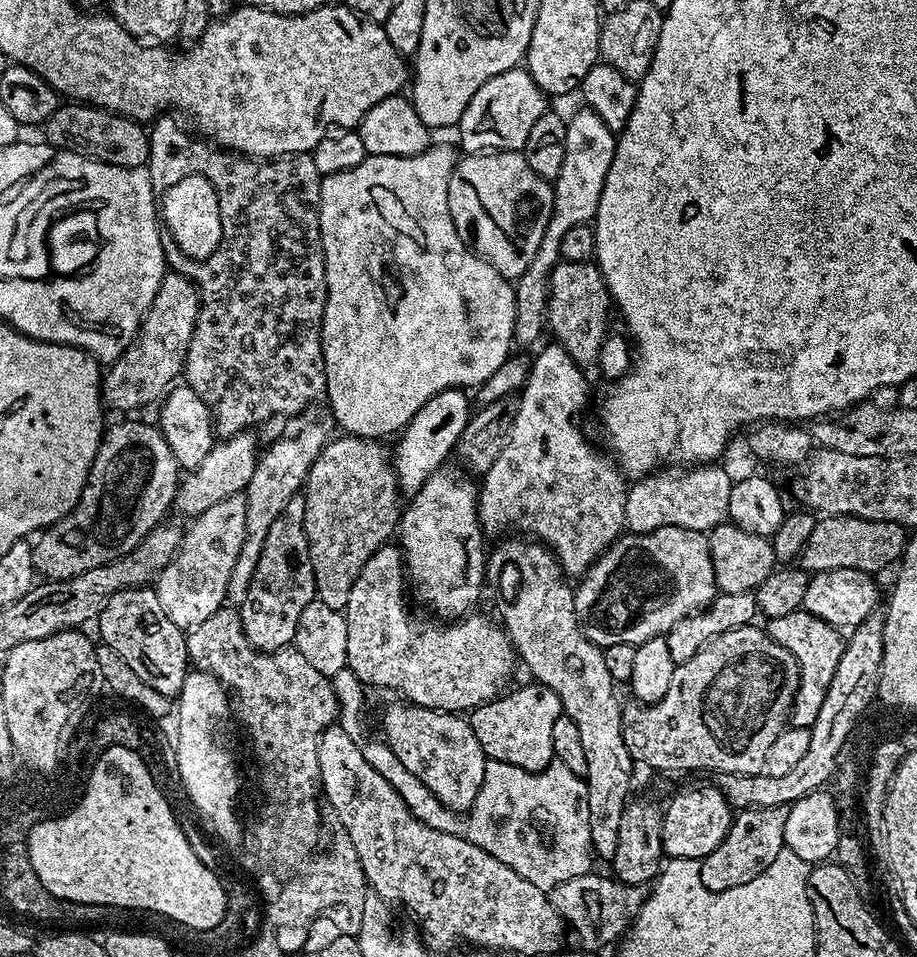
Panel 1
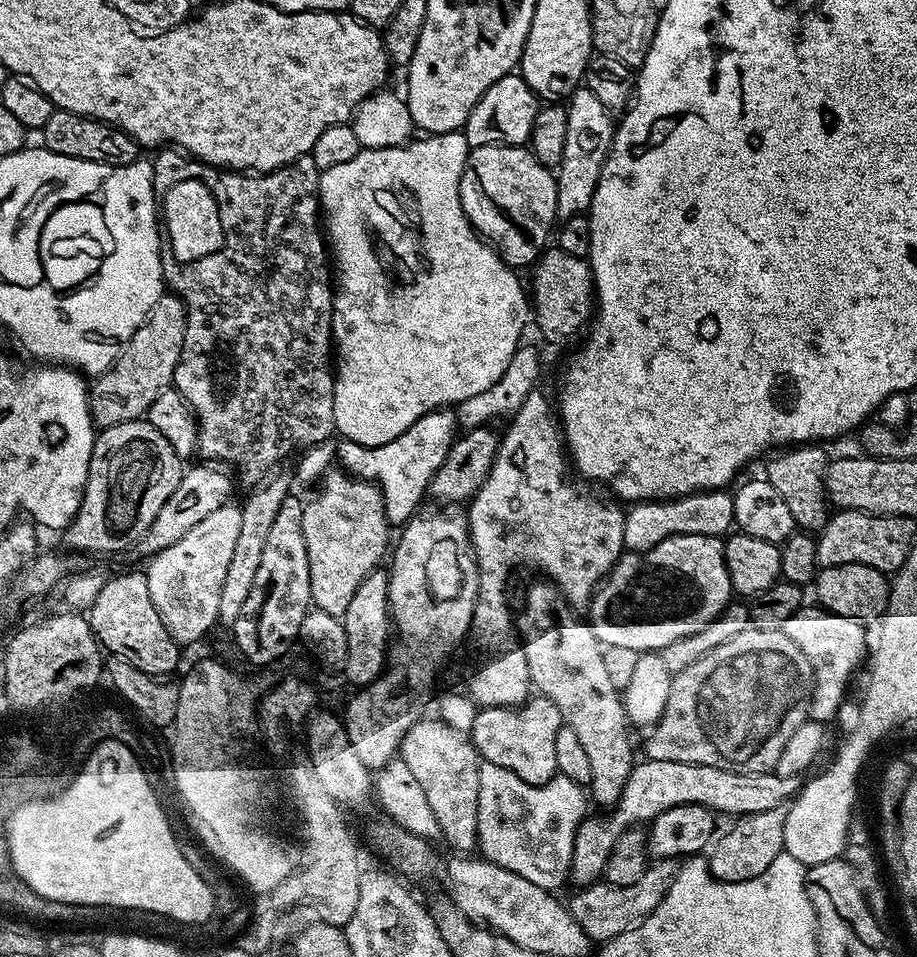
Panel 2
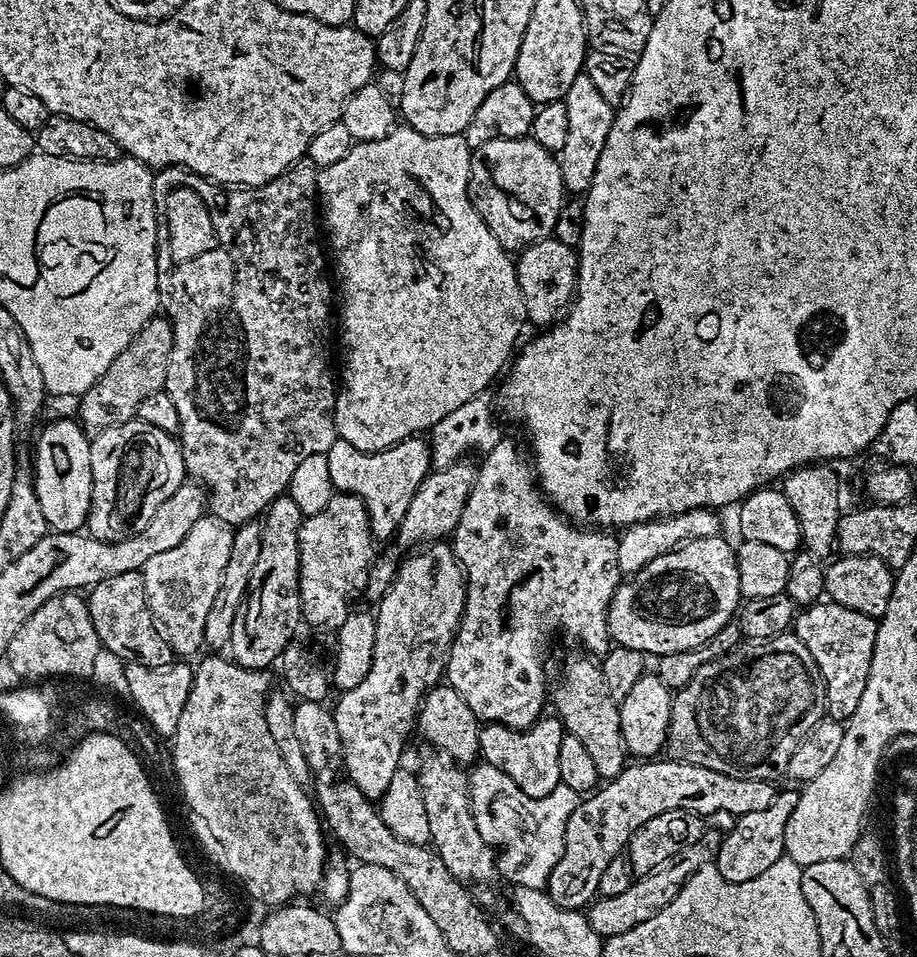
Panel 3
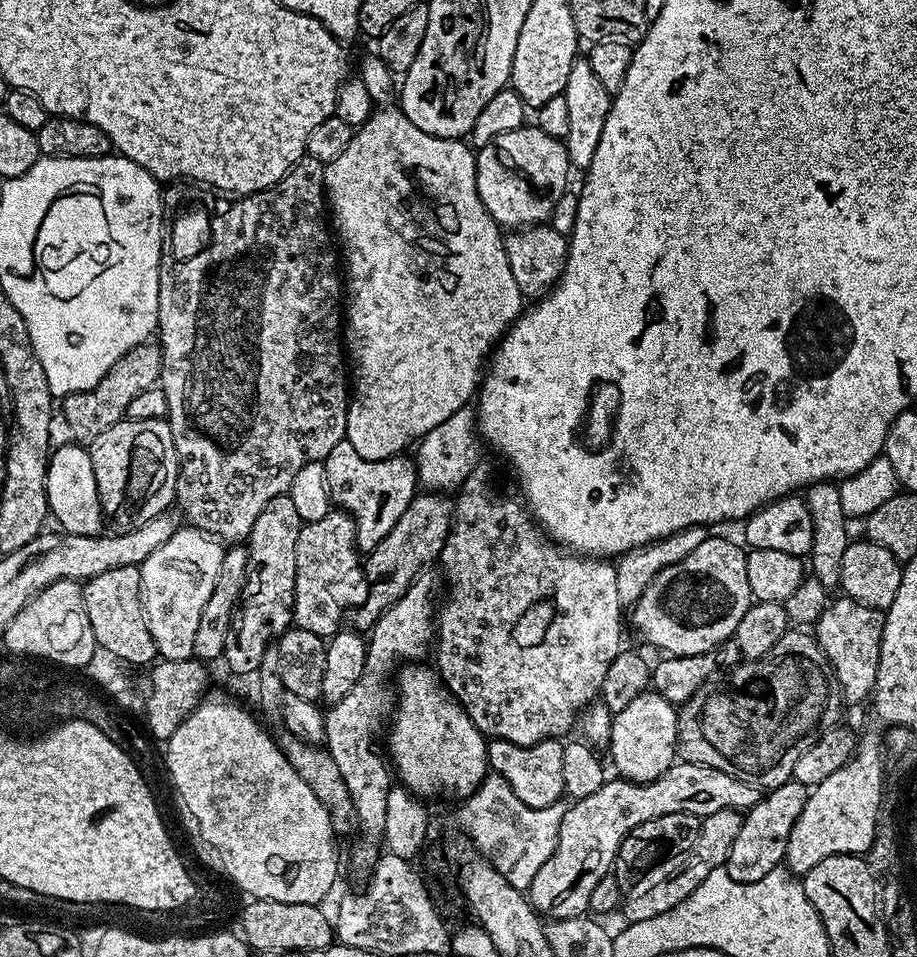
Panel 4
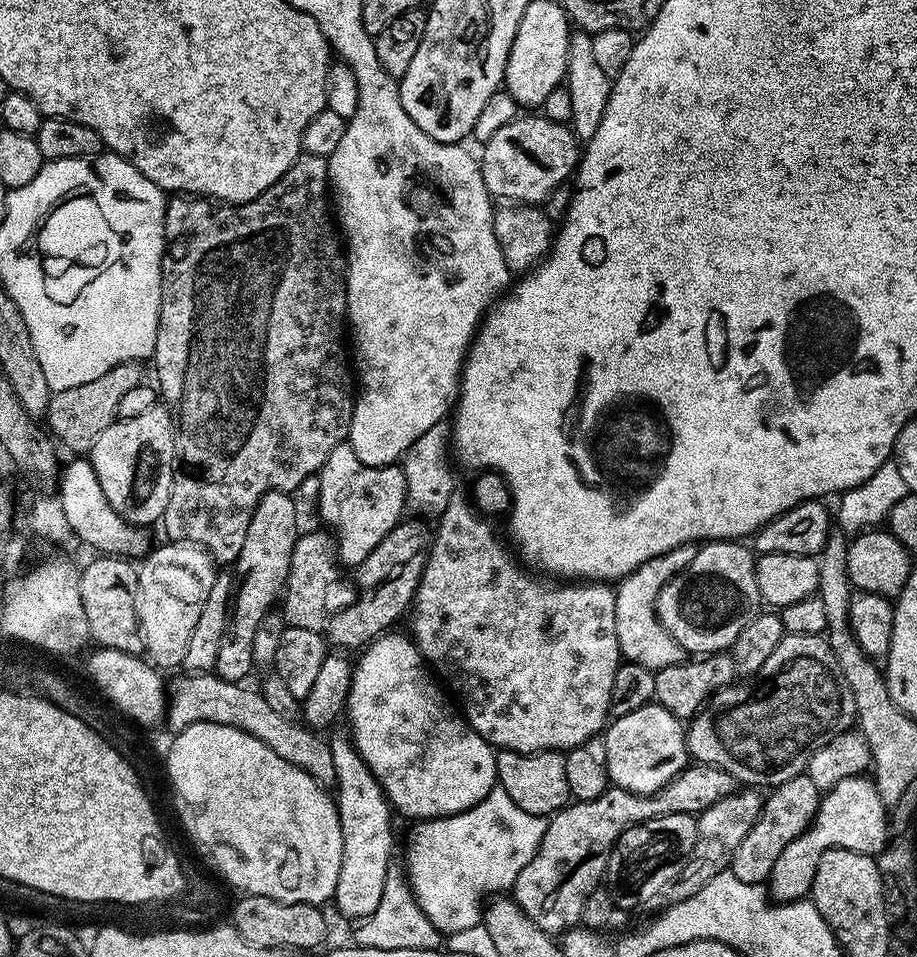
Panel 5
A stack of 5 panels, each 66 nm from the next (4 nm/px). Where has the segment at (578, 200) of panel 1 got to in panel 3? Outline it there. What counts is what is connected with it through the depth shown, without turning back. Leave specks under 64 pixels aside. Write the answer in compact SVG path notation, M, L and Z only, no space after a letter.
M583 74L574 78L563 102L566 106L566 126L570 130L566 134L566 146L562 146L558 153L562 182L569 193L584 194L594 178L594 170L598 170L598 158L602 158L602 146L606 146L606 134L610 134L614 106L602 98L594 82Z

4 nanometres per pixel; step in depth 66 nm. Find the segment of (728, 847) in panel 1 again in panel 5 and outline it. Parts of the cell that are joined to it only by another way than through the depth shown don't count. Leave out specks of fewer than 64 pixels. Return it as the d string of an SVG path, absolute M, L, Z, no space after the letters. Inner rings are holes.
M807 774L790 778L786 782L775 785L767 793L763 801L760 816L750 826L750 834L738 842L732 855L730 871L738 882L746 882L749 886L760 886L767 881L769 874L774 870L774 862L794 838L798 838L818 814L818 806L822 799L822 789L810 782ZM769 795L769 796L768 796Z

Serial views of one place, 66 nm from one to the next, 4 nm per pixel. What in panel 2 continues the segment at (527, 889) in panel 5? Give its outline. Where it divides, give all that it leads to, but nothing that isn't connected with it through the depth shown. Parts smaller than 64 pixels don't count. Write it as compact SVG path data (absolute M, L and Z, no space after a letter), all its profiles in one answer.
M641 759L633 767L630 778L620 795L620 801L611 809L609 816L585 815L576 827L574 854L570 869L571 883L587 886L603 877L604 867L614 850L614 842L633 826L644 826L656 819L658 814L673 806L701 804L713 813L725 812L731 818L762 814L762 810L774 810L774 806L788 804L802 787L800 776L777 776L775 771L762 774L742 774L730 770L718 770L718 766L698 766L686 762L658 762Z

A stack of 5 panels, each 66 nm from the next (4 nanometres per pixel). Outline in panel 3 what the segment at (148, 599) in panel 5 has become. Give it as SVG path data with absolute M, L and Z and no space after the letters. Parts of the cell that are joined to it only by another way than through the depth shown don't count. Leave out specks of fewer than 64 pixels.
M205 514L198 522L194 522L194 526L190 526L186 538L182 538L182 542L174 546L174 550L162 550L162 554L154 554L154 558L150 558L150 562L144 564L142 575L148 609L177 657L192 658L188 656L194 655L198 650L201 651L204 643L203 627L206 623L206 614L209 613L214 596L218 592L219 583L222 582L222 572L229 559L232 536L233 529L229 525L221 524L211 514Z

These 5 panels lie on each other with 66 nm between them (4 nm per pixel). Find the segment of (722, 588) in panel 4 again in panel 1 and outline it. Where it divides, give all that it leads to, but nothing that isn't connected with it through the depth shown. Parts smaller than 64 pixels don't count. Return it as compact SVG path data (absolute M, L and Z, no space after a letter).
M662 526L653 532L643 534L624 534L620 539L614 541L603 554L596 559L591 568L579 577L578 583L574 588L574 606L576 607L576 619L579 621L580 627L584 630L584 637L587 640L593 640L601 648L606 646L614 646L615 644L634 644L638 645L646 642L655 636L664 636L678 622L682 622L682 618L693 616L696 612L701 612L705 606L718 595L716 579L714 578L714 562L710 554L710 546L708 545L708 536L702 532L694 530L686 530L682 526Z

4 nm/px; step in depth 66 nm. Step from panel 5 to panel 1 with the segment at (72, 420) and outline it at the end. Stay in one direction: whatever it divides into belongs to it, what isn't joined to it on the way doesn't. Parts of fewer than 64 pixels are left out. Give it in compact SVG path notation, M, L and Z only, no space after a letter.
M165 271L160 288L154 294L154 302L150 302L144 319L140 321L136 337L119 358L107 365L103 373L100 394L111 411L113 408L116 412L132 414L135 408L144 408L152 403L155 405L177 383L184 371L199 309L199 287L188 276Z

